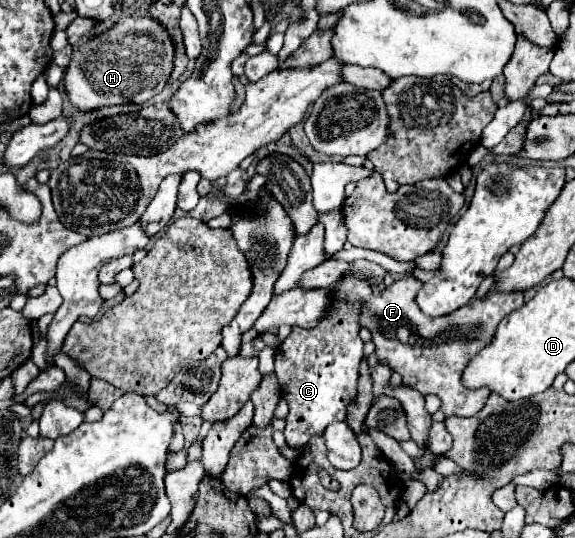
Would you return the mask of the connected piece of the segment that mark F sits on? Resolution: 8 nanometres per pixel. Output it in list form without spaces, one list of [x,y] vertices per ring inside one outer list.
[[[408,275],[394,281],[380,295],[362,299],[360,303],[364,309],[360,313],[360,327],[372,333],[378,359],[388,359],[390,367],[402,375],[406,385],[418,389],[422,395],[440,397],[440,409],[446,417],[472,417],[484,407],[490,391],[466,391],[460,383],[462,369],[482,347],[486,347],[486,343],[490,343],[498,323],[524,305],[524,293],[488,293],[470,307],[460,307],[454,315],[430,319],[428,315],[422,315],[414,303],[414,291],[418,291],[418,287],[422,287],[422,283]]]

